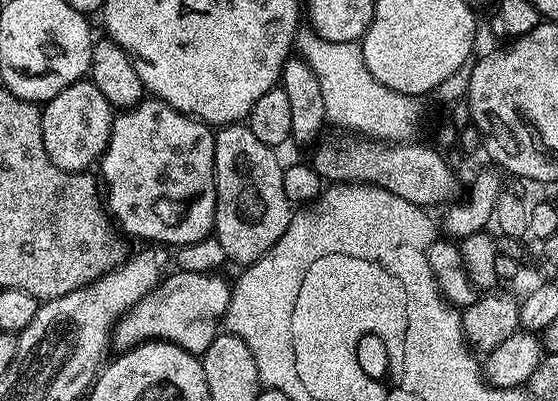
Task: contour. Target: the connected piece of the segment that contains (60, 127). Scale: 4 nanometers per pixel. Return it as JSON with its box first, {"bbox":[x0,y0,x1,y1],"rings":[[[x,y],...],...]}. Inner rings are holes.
{"bbox":[41,79,115,172],"rings":[[[90,79],[75,82],[56,94],[43,106],[41,115],[43,144],[54,165],[63,171],[85,172],[99,162],[109,143],[115,116],[114,108]]]}

